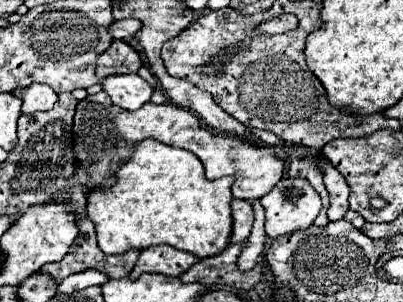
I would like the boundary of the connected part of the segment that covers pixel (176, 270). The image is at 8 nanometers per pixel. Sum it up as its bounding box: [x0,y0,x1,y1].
[131,245,199,277]

